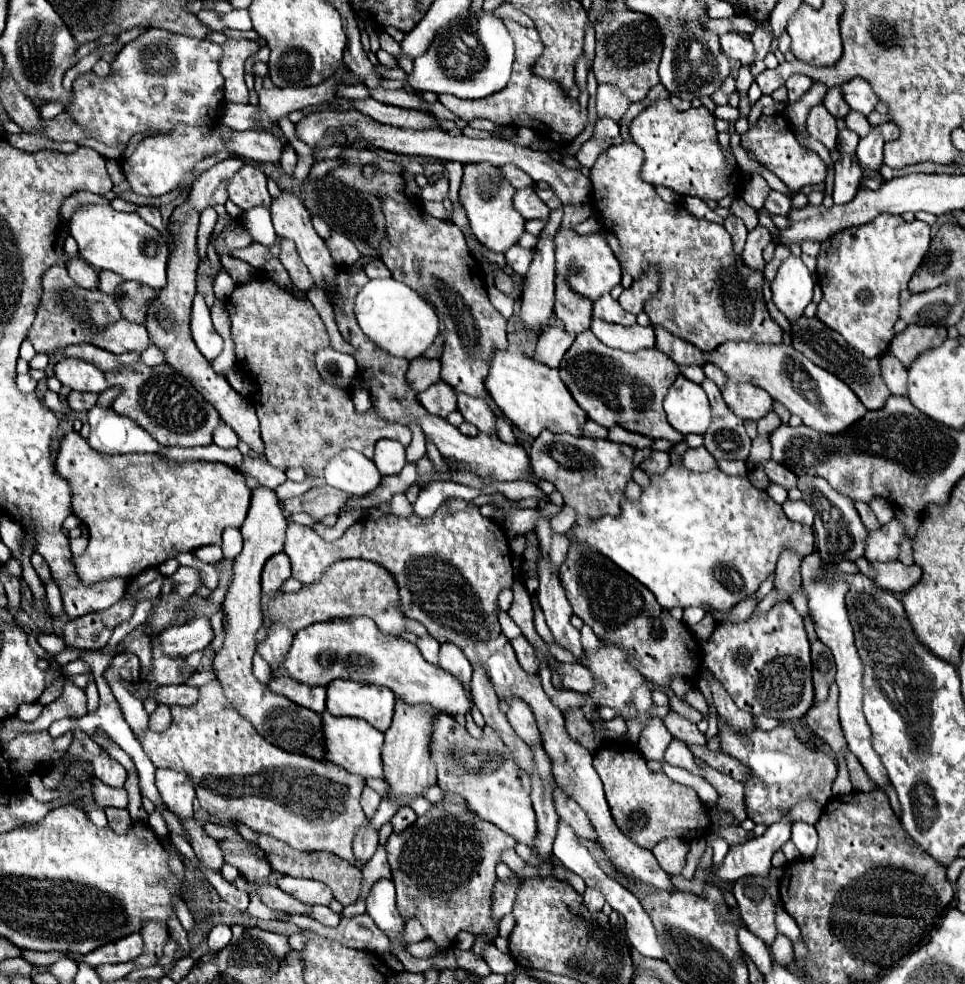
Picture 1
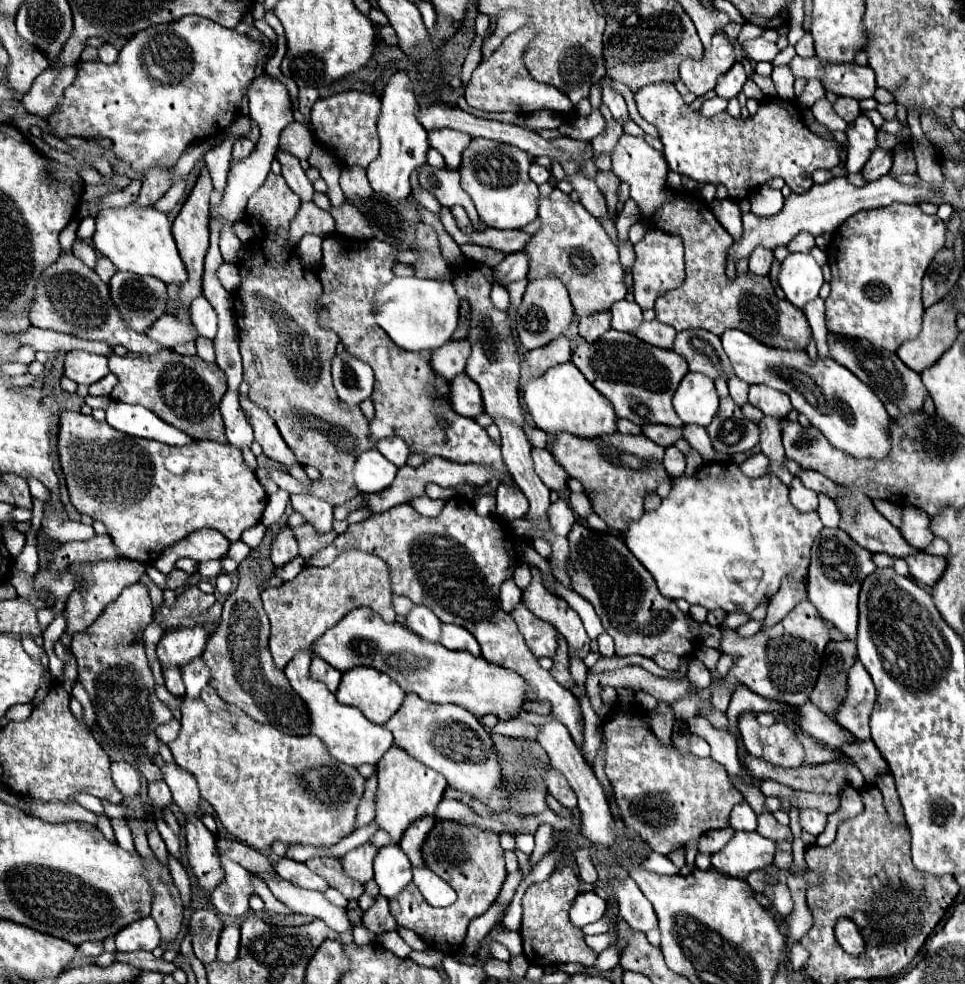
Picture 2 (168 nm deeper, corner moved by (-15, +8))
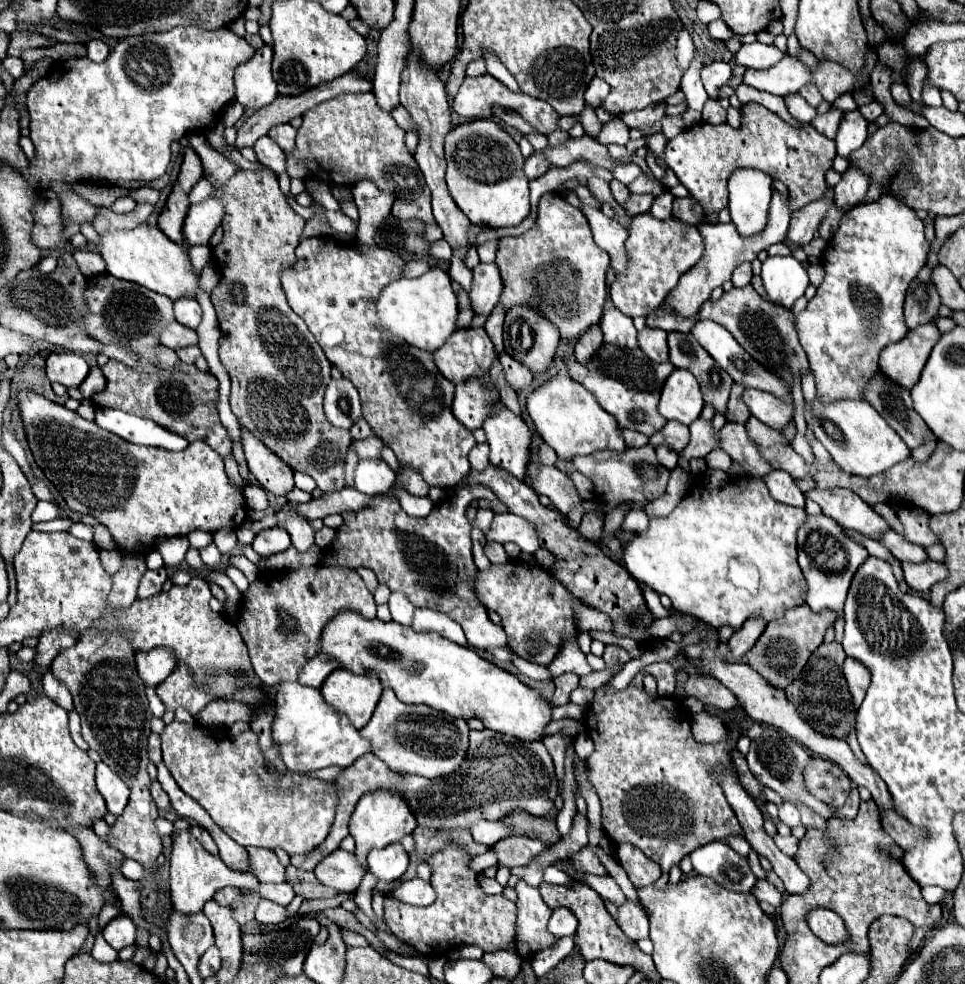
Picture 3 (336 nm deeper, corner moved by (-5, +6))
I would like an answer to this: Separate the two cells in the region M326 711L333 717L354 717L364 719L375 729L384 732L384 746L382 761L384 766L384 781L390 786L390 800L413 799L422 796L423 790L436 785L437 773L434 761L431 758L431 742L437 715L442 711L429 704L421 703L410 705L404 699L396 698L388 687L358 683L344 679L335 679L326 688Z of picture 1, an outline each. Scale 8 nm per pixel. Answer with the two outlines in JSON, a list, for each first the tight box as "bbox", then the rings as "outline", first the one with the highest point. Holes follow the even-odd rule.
[{"bbox":[326,679,396,732],"outline":[[[335,679],[326,688],[326,711],[333,717],[364,719],[384,732],[393,720],[396,697],[388,687]]]},{"bbox":[382,698,442,800],"outline":[[[396,698],[391,725],[384,731],[382,761],[384,781],[390,786],[390,800],[413,799],[422,796],[423,790],[436,785],[437,773],[431,758],[431,742],[437,715],[442,711],[429,704],[410,705]]]}]

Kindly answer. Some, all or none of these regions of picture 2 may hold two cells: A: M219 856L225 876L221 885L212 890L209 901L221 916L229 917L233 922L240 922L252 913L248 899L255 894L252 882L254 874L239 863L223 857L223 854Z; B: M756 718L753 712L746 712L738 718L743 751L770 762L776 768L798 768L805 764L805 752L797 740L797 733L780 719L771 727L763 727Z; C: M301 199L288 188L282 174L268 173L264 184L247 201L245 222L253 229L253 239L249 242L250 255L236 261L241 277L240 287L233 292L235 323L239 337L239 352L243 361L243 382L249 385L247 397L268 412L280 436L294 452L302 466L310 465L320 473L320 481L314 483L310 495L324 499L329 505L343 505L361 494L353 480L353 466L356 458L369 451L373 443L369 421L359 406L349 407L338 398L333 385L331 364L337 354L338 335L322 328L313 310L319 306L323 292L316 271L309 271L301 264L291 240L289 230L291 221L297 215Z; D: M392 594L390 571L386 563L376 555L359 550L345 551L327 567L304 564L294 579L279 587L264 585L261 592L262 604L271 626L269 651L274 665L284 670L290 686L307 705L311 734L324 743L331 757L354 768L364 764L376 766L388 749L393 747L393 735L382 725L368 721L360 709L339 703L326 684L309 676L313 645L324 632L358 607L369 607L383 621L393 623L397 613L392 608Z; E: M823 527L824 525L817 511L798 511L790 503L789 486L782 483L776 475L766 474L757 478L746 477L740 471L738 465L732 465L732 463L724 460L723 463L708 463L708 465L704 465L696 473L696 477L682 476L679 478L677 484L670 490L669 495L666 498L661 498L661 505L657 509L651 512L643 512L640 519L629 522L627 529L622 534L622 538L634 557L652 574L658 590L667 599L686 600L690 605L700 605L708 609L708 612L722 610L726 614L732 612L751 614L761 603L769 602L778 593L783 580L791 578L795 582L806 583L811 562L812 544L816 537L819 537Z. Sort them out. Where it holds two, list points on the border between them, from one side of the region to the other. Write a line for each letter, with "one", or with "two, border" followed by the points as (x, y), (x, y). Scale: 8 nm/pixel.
A: one
B: one
C: one
D: two, border (311, 653), (301, 650), (283, 669)
E: one

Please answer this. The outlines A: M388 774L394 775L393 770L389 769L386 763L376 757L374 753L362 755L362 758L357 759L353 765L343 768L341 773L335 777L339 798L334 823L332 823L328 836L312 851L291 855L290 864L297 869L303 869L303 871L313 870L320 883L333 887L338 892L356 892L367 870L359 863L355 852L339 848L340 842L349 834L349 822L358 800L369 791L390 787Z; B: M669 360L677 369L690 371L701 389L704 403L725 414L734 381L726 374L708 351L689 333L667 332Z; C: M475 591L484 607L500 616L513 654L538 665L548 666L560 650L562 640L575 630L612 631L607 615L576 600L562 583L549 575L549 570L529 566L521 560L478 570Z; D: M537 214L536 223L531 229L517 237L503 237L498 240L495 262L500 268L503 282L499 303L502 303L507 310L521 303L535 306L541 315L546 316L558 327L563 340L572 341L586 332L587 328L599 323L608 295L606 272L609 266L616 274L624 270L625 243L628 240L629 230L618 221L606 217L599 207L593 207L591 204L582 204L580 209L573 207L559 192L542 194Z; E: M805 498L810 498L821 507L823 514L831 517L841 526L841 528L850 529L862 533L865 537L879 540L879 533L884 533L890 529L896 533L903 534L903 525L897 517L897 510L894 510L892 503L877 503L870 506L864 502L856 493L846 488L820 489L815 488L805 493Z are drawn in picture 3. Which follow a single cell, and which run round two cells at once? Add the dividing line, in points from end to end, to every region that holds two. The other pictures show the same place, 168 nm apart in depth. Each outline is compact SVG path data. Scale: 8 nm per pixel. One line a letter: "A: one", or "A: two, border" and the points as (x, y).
A: two, border (338, 848), (330, 852), (313, 870)
B: one
C: two, border (577, 600), (572, 604), (574, 622), (577, 629)
D: two, border (580, 208), (589, 225), (593, 240), (606, 252), (611, 265)
E: two, border (872, 506), (871, 508), (890, 528)

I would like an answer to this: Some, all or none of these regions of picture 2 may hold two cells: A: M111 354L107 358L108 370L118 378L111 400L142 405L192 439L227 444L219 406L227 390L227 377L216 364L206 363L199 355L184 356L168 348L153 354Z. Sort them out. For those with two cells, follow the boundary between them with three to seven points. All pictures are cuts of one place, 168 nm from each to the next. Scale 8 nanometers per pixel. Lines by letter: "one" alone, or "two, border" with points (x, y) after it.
A: one

